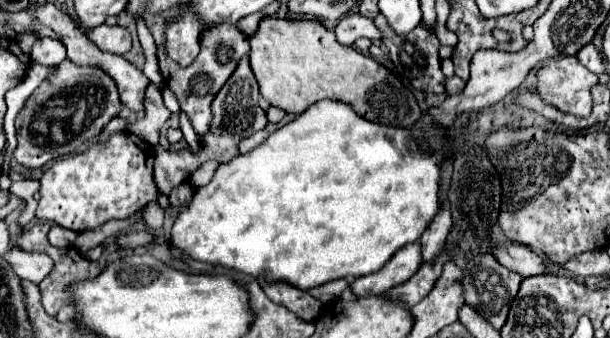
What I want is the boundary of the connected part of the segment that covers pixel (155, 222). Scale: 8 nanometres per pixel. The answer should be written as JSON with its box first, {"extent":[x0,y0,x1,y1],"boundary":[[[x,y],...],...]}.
{"extent":[143,201,163,229],"boundary":[[[151,201],[145,209],[143,209],[143,221],[151,227],[151,229],[161,229],[163,225],[163,209],[159,207],[157,201]]]}

